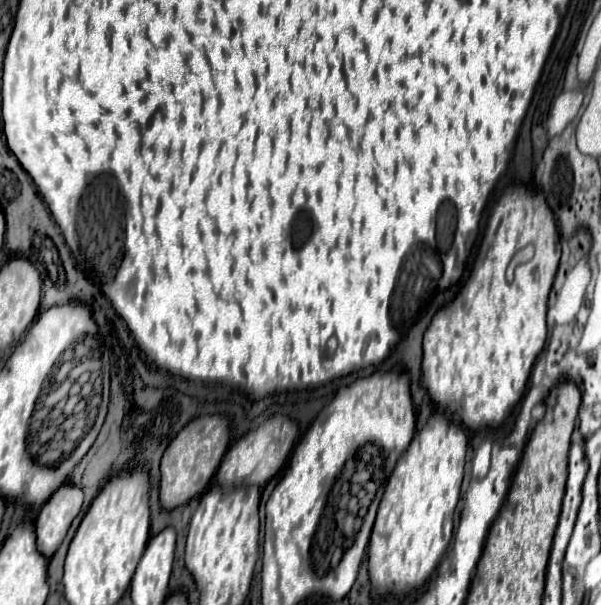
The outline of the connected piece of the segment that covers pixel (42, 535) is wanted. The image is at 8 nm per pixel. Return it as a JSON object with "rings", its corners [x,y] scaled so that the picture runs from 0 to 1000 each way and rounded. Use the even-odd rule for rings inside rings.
{"rings":[[[108,800],[85,820],[78,836],[72,836],[58,863],[58,883],[62,883],[62,909],[75,922],[85,922],[95,912],[95,906],[101,902],[105,889],[115,879],[118,863],[135,843],[135,833],[138,813],[121,800]]]}

